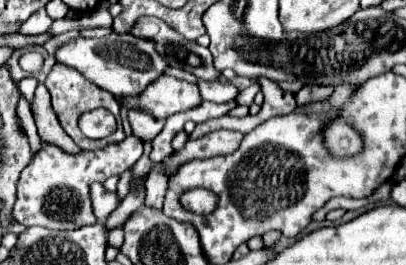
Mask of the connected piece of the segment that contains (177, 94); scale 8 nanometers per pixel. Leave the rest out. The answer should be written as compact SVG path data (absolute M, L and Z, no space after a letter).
M160 76L138 98L124 98L126 108L140 108L156 118L168 118L188 108L198 108L200 104L202 96L198 86L172 76Z

